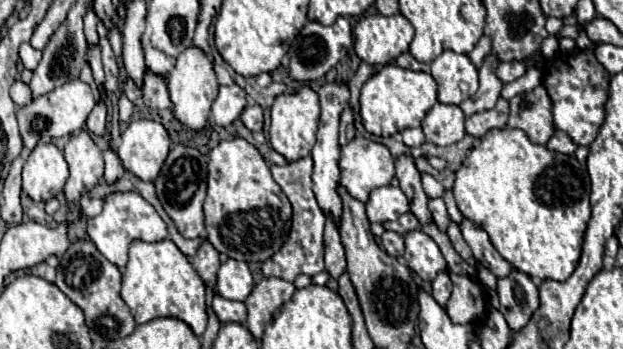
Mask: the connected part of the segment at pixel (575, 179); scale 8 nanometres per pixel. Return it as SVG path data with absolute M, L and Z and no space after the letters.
M494 129L480 139L480 145L468 153L456 171L452 193L460 213L482 227L496 251L518 271L538 281L566 281L574 273L590 219L590 179L574 155L562 155L548 151L544 145L534 145L522 129Z

